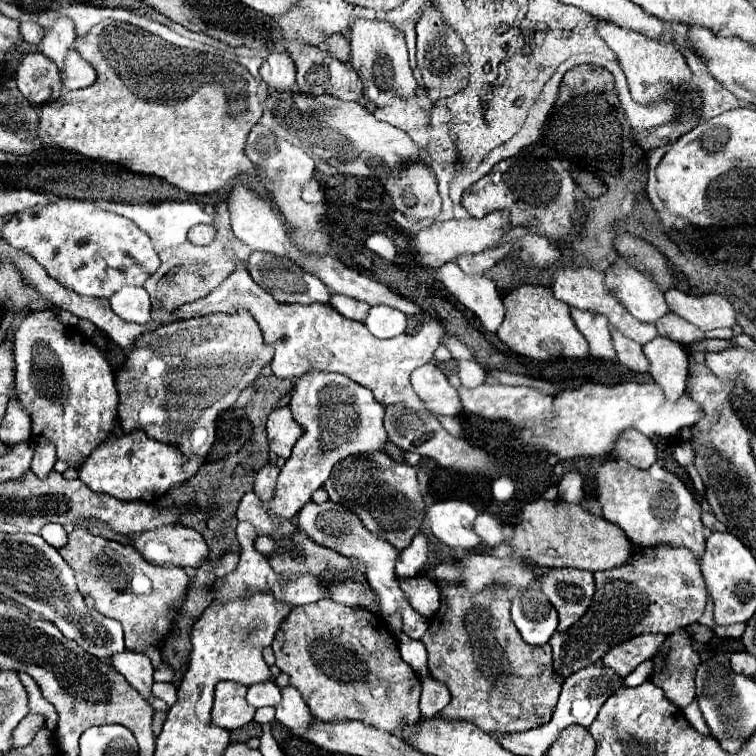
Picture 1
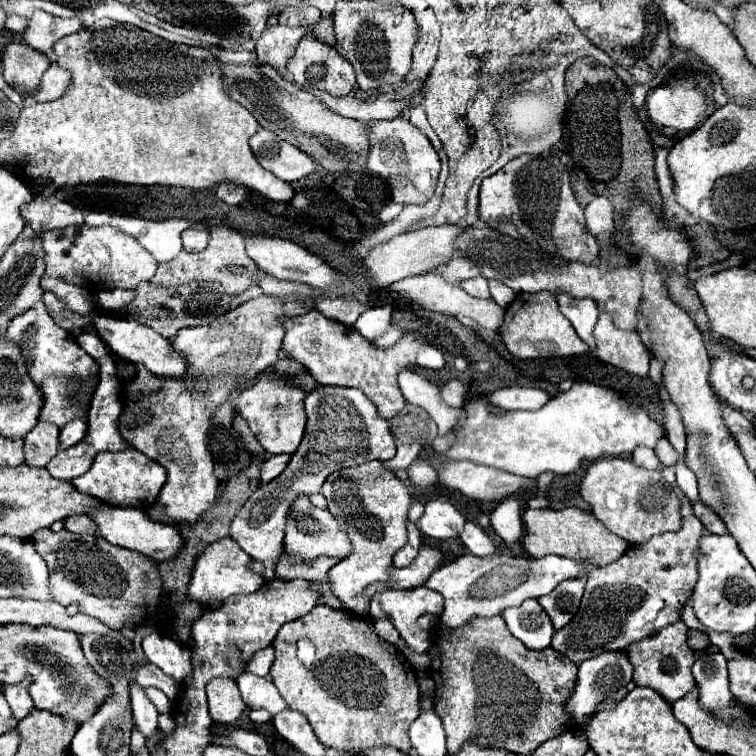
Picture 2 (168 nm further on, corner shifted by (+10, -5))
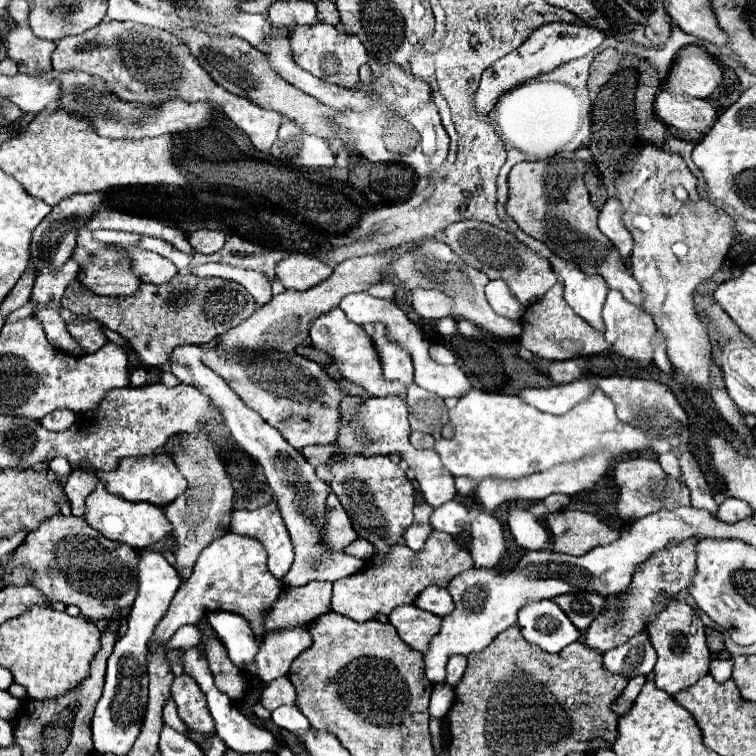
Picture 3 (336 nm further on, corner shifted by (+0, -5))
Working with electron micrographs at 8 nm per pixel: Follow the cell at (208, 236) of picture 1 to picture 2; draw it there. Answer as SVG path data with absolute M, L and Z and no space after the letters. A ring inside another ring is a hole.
M190 227L182 233L182 243L186 251L202 251L208 245L210 233L206 227Z

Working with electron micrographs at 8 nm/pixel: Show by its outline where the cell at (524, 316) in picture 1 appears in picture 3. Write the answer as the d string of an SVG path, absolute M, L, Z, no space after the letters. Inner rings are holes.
M556 283L538 303L534 303L526 309L526 315L522 317L524 331L520 335L520 345L548 361L566 361L566 359L574 359L574 357L606 353L610 349L610 343L604 339L604 331L596 331L580 315L576 315L566 305L562 293L564 293L564 287L560 283Z

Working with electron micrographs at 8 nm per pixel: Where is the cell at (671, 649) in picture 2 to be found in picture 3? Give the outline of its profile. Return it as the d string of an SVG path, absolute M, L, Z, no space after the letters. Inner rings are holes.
M672 599L660 615L656 615L646 627L650 631L650 641L656 647L658 653L658 663L654 667L656 673L656 687L674 695L690 685L694 685L702 675L708 673L710 665L710 651L706 647L706 633L704 633L704 623L698 617L698 613L682 599Z

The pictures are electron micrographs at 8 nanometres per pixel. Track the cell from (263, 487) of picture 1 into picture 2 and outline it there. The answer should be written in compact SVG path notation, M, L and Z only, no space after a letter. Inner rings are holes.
M272 455L270 459L266 459L260 467L260 481L262 483L272 481L276 475L280 475L284 471L288 461L290 461L290 455Z

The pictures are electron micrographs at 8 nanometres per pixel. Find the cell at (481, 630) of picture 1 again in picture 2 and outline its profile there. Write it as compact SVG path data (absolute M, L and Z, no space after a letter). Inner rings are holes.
M502 615L490 619L472 619L466 627L450 631L450 635L440 637L430 647L430 667L428 675L436 683L434 711L442 719L446 731L446 747L456 753L464 741L476 741L484 747L498 747L518 755L530 755L540 743L560 735L568 729L578 729L578 725L566 715L564 701L576 683L576 665L568 659L560 659L550 647L542 651L526 649L522 641L514 639L508 631Z

